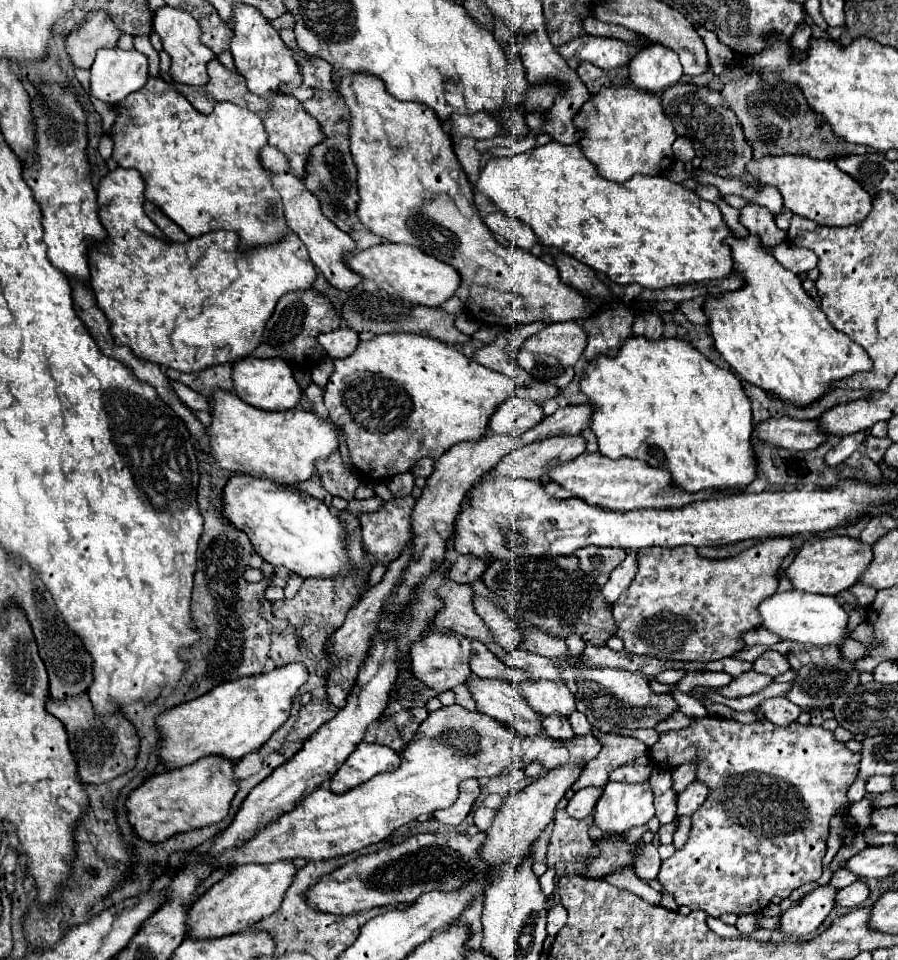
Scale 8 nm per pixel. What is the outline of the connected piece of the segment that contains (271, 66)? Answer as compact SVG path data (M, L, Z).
M234 4L232 8L234 8L232 12L234 38L230 44L230 52L234 56L236 70L246 78L248 88L258 96L266 96L268 92L278 90L282 82L288 82L290 86L298 86L302 82L298 64L292 58L290 48L282 42L276 28L254 6Z

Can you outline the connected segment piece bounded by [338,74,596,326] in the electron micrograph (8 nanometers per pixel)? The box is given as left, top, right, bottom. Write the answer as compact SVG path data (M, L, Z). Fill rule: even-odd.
M344 74L338 86L352 114L350 150L358 168L358 194L360 194L358 218L370 232L374 232L376 236L388 242L412 244L422 252L426 252L428 256L454 266L462 276L462 284L454 296L458 296L468 306L470 314L482 324L500 324L500 326L530 324L530 322L554 324L554 322L568 322L568 320L584 320L586 316L592 314L592 310L596 310L596 302L584 300L578 290L560 282L558 268L554 264L546 264L532 252L524 252L524 250L500 244L482 222L478 208L474 204L470 204L472 206L470 218L466 218L458 210L456 198L464 196L466 200L474 202L474 190L454 154L450 134L444 132L442 122L438 120L432 108L420 102L400 102L386 90L382 80L378 80L376 76ZM442 194L448 196L448 200L454 200L454 232L448 230L450 224L446 226L446 222L428 214L430 204L434 200L440 200L438 196Z

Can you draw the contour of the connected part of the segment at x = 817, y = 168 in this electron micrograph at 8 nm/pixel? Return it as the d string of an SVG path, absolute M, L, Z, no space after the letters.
M764 156L762 160L752 160L746 168L760 184L776 186L784 198L784 208L792 214L808 218L822 226L850 226L862 222L872 206L872 196L846 172L842 172L836 162L810 160L808 156Z

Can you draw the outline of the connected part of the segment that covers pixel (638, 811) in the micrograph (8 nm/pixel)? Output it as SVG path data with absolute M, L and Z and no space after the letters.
M608 782L594 808L594 826L608 836L624 834L634 826L644 826L654 816L652 800L654 794L648 782Z

